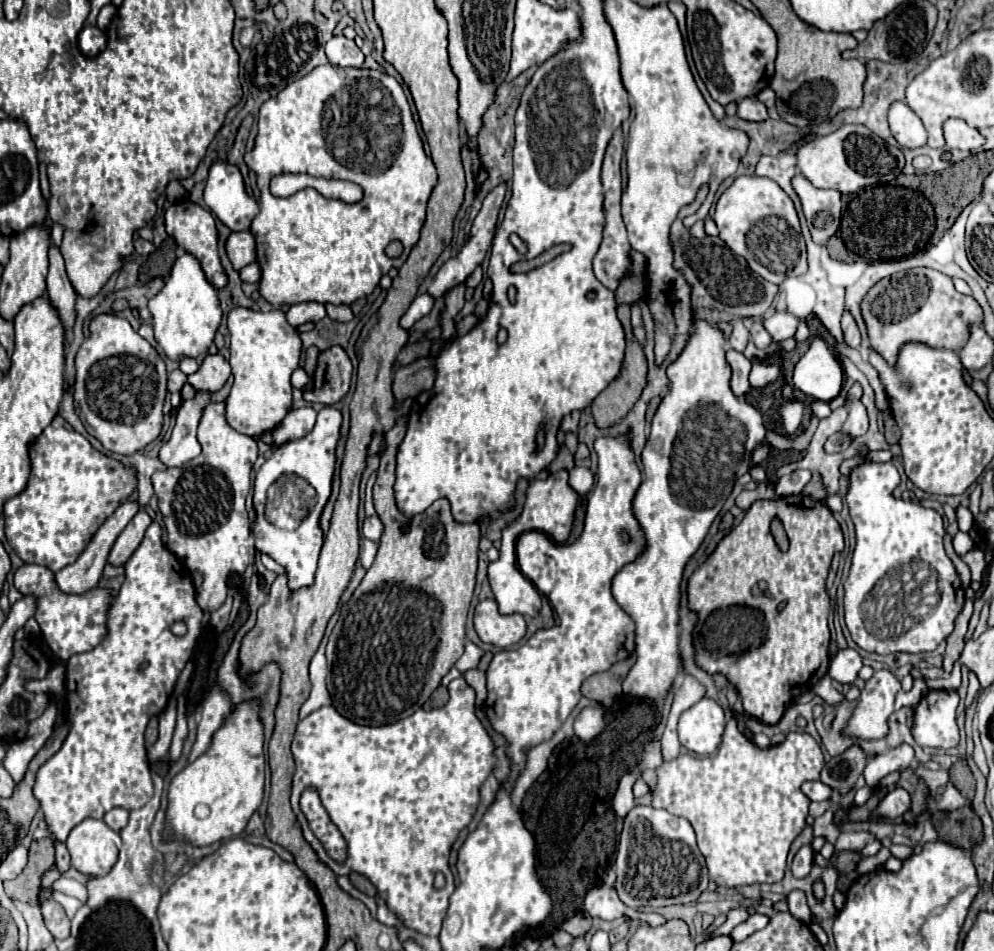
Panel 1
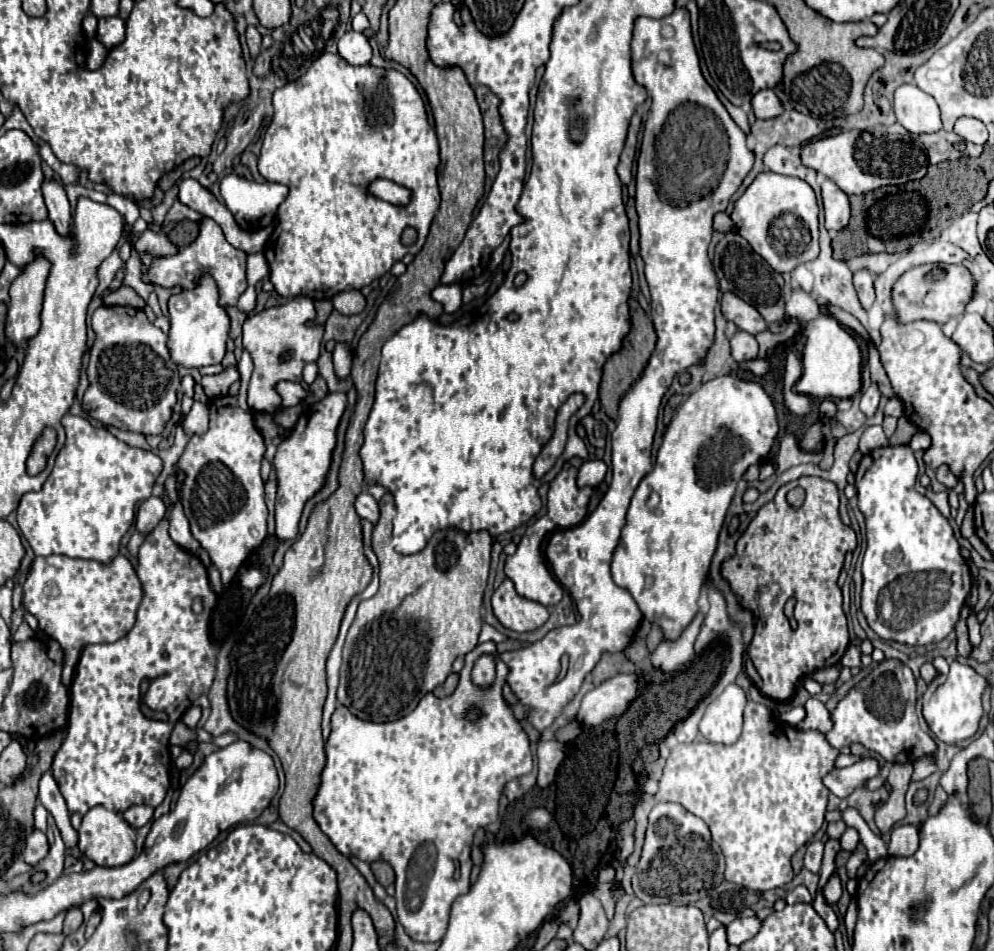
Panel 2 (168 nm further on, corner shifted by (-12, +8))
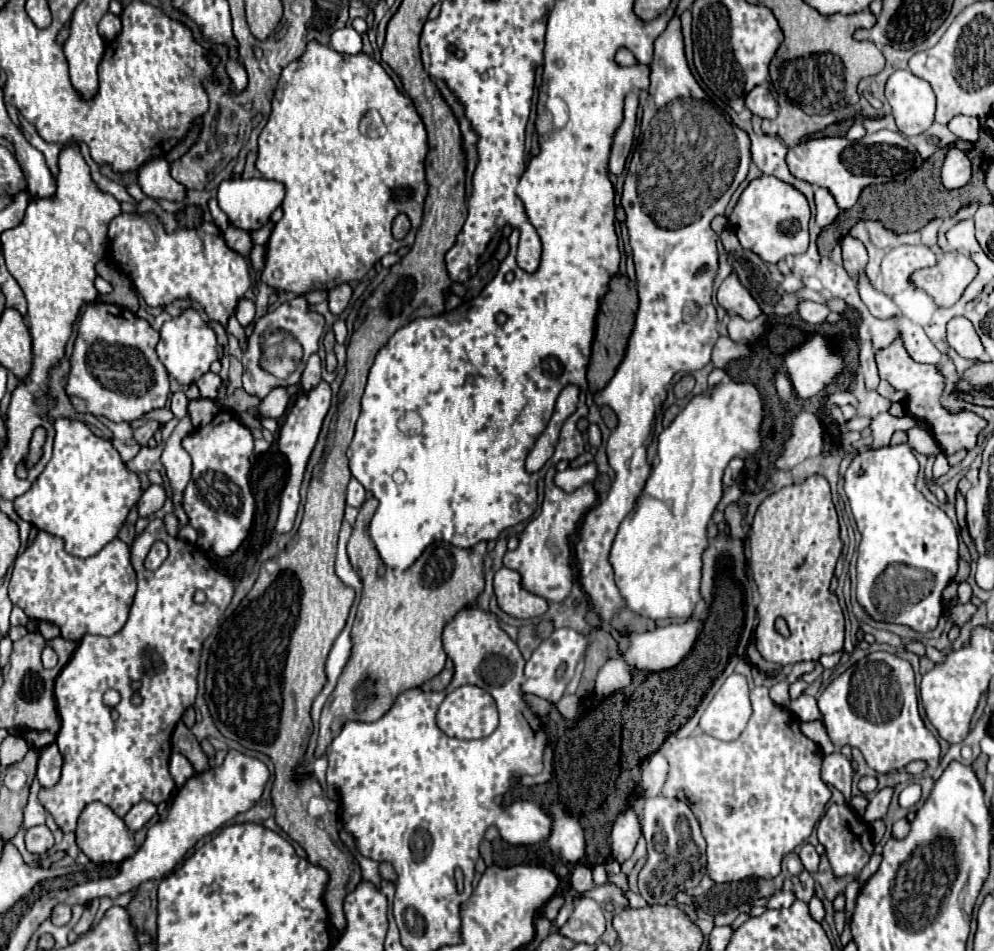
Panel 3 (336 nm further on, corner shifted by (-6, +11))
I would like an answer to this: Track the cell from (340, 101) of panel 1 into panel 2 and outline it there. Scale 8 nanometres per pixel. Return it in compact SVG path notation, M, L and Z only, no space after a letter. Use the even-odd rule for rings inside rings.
M323 54L313 62L307 74L273 92L273 110L275 114L265 132L259 156L259 172L269 182L289 186L289 196L277 210L277 228L263 250L277 294L329 300L339 292L361 290L375 278L387 274L407 252L417 254L421 250L439 206L439 144L435 130L431 130L427 122L423 98L407 76L371 64L349 66L337 54ZM375 178L387 178L409 188L409 204L397 206L373 200L365 186ZM407 226L419 234L413 246L401 244L401 232Z

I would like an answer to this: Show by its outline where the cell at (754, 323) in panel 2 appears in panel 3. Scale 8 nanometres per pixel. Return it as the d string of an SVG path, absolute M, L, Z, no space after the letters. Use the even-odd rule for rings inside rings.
M727 275L717 291L717 301L725 311L737 313L743 319L755 319L761 315L759 311L759 303L755 303L753 295L739 283L739 279L735 279L735 275Z

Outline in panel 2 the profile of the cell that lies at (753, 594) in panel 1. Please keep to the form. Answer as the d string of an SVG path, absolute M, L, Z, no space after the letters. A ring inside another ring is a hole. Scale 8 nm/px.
M803 476L795 482L781 486L775 498L759 508L749 528L737 540L735 554L721 564L721 576L729 582L735 596L741 598L741 606L753 612L755 631L749 646L749 658L763 680L761 694L765 694L767 698L777 702L787 702L793 696L799 678L803 680L807 670L809 674L813 674L825 666L833 666L833 662L839 664L849 644L849 632L841 608L843 598L841 598L841 588L837 586L837 578L843 568L847 550L855 550L856 547L857 537L853 528L845 526L839 518L837 486L823 478ZM795 486L801 486L805 490L805 502L799 510L791 508L785 500L785 494ZM791 596L797 600L794 606L794 617L798 622L795 630L791 630L789 620L783 614L783 606Z

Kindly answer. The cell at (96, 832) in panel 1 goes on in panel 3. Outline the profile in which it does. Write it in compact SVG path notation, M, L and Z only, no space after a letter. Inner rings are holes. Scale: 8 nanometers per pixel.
M89 803L81 817L79 817L79 823L77 823L77 845L79 849L95 863L119 863L127 857L131 857L137 847L135 847L135 841L133 841L133 835L131 831L127 829L127 825L123 823L121 817L117 817L107 805L103 803Z

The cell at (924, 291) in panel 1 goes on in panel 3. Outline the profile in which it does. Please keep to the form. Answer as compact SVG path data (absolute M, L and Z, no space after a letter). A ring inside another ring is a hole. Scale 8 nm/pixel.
M947 251L937 259L933 267L921 269L913 275L913 283L935 297L941 307L955 305L963 295L965 287L975 279L977 267L969 255L959 251Z

